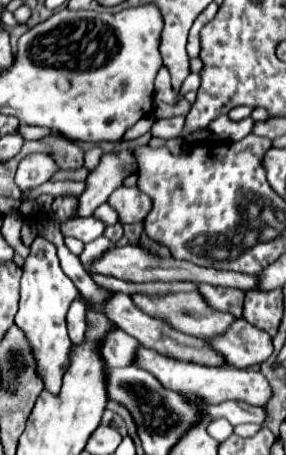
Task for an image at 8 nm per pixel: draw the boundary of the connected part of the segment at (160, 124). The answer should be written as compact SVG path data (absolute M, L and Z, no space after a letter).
M170 117L170 119L158 119L152 127L152 137L160 137L160 139L172 139L182 135L184 131L184 117Z

